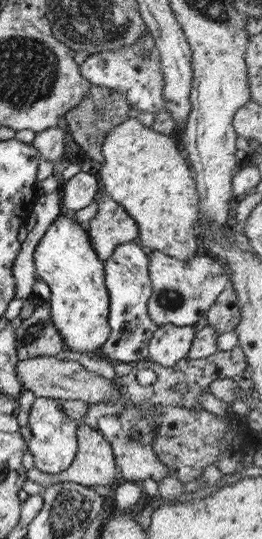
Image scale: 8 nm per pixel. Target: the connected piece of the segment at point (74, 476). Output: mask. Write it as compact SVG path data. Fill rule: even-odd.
M77 424L76 428L77 450L72 463L60 473L42 473L34 466L26 470L26 479L39 484L42 489L57 482L74 482L80 485L91 487L92 485L115 486L115 479L118 476L118 467L115 464L115 456L112 453L111 445L104 439L104 436L95 429L84 424Z

